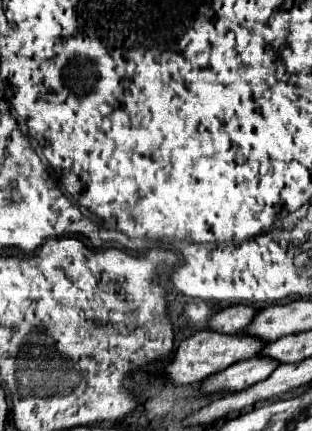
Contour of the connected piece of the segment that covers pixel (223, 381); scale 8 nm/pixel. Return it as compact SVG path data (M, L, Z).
M253 357L247 361L239 361L227 367L225 371L211 375L203 383L203 391L207 393L215 393L223 389L243 391L243 389L253 387L259 381L265 381L277 367L279 367L279 361L267 359L267 357Z

